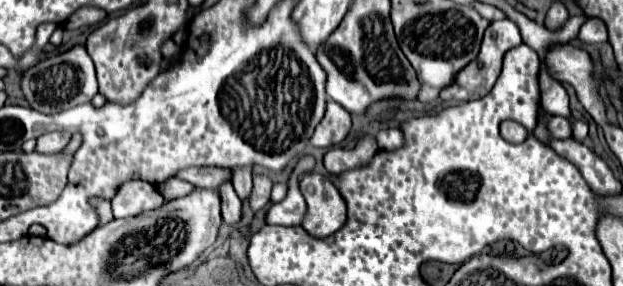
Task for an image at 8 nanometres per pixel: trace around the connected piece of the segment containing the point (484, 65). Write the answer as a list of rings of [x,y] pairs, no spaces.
[[[508,18],[503,20],[497,20],[497,22],[491,22],[489,28],[485,30],[485,36],[483,36],[483,44],[481,44],[481,50],[479,50],[479,56],[469,62],[463,70],[457,72],[455,76],[455,82],[447,88],[441,90],[441,100],[457,100],[457,102],[469,102],[469,100],[477,100],[477,98],[483,98],[497,82],[499,74],[501,74],[501,62],[503,62],[503,56],[507,50],[519,46],[523,40],[521,40],[521,32],[517,28],[515,22],[511,22]]]

